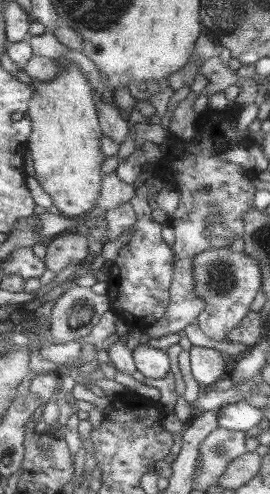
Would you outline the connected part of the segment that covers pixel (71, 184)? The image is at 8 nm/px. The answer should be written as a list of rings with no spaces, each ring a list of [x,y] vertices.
[[[64,57],[54,60],[61,71],[51,79],[42,82],[34,89],[35,95],[31,99],[30,116],[33,120],[33,134],[30,136],[29,150],[32,157],[36,180],[43,192],[47,193],[52,201],[52,207],[63,217],[74,219],[75,216],[85,215],[87,210],[93,208],[93,202],[99,197],[99,182],[101,181],[100,165],[103,154],[99,150],[101,130],[97,126],[97,115],[93,92],[73,62]]]

